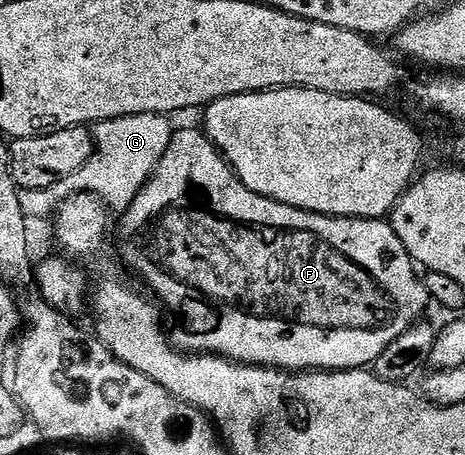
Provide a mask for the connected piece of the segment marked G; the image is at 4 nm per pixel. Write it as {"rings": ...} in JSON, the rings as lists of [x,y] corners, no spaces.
{"rings":[[[148,113],[100,122],[101,137],[99,133],[95,141],[95,151],[74,177],[46,189],[20,190],[21,210],[25,212],[26,218],[52,218],[62,203],[74,193],[93,193],[113,211],[129,209],[141,188],[152,179],[157,164],[161,162],[171,143],[175,129],[174,126],[169,126],[169,121],[168,116]]]}

